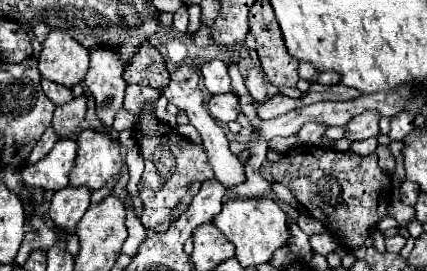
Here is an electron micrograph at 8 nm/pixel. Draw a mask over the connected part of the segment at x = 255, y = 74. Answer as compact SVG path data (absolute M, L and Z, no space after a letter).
M251 68L247 72L247 78L245 78L245 86L247 90L251 92L253 100L257 102L265 102L267 100L267 88L265 88L265 76L259 68Z

